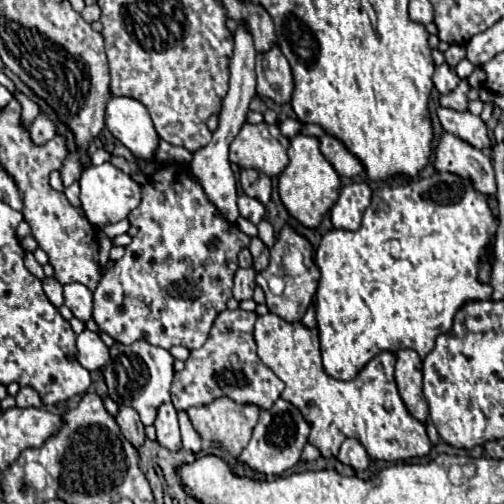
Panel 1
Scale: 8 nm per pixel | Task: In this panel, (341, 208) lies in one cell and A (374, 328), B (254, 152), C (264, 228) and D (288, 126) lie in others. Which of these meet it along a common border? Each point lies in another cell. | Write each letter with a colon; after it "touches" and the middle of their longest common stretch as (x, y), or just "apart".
A: touches (361, 220)
B: apart
C: apart
D: apart

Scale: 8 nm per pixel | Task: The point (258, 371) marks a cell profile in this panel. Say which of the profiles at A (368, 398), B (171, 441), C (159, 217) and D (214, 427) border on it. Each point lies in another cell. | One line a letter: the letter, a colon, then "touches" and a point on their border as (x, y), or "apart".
A: touches (264, 363)
B: touches (174, 407)
C: touches (209, 330)
D: touches (229, 399)

